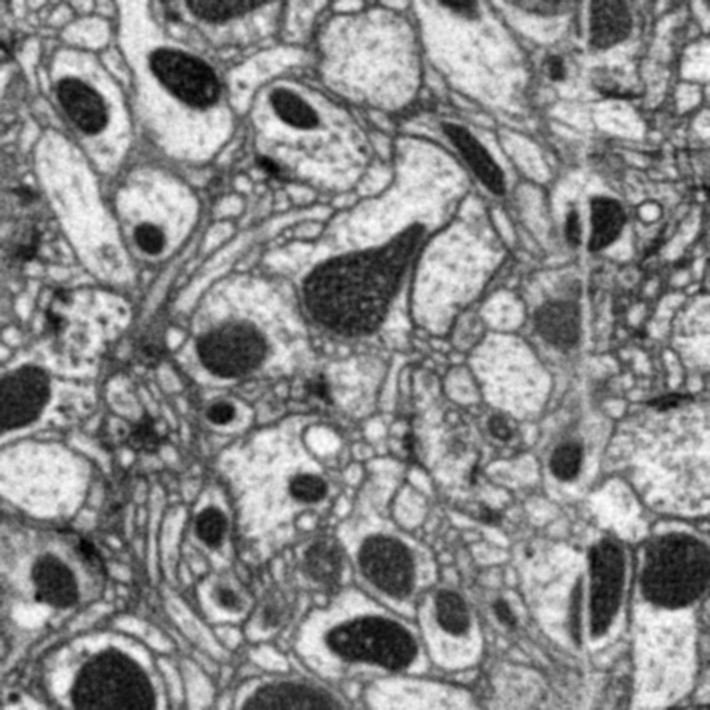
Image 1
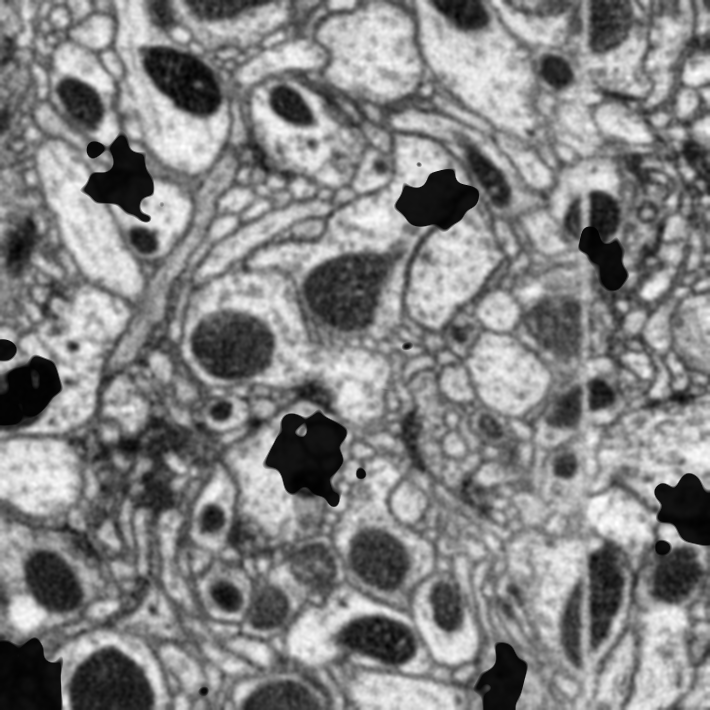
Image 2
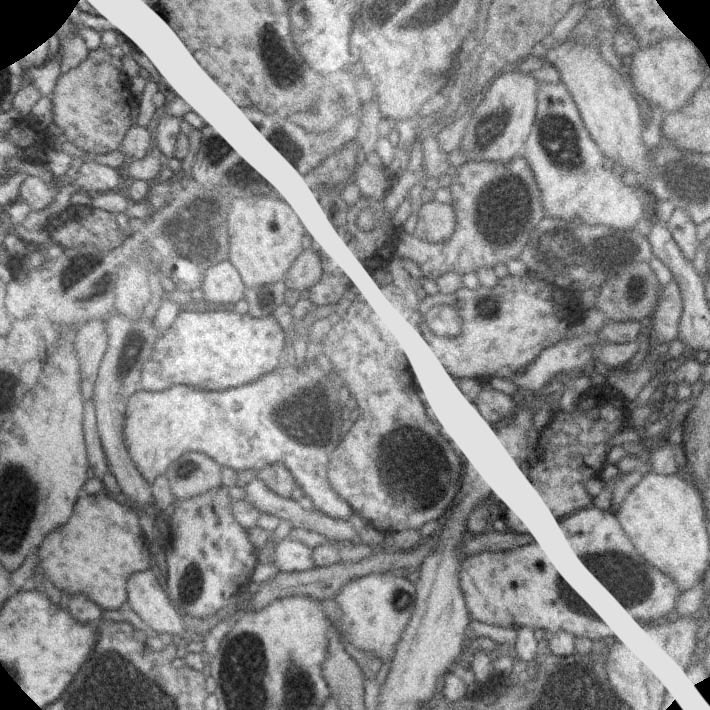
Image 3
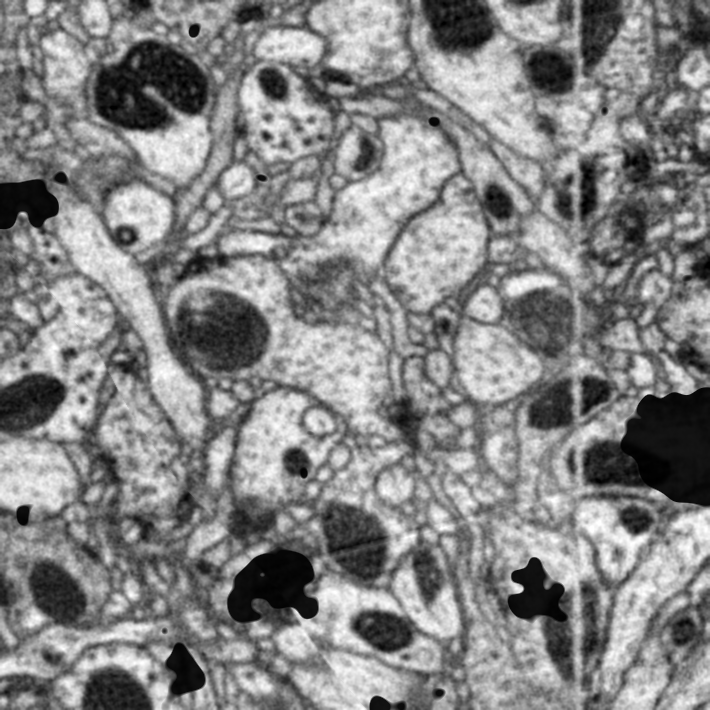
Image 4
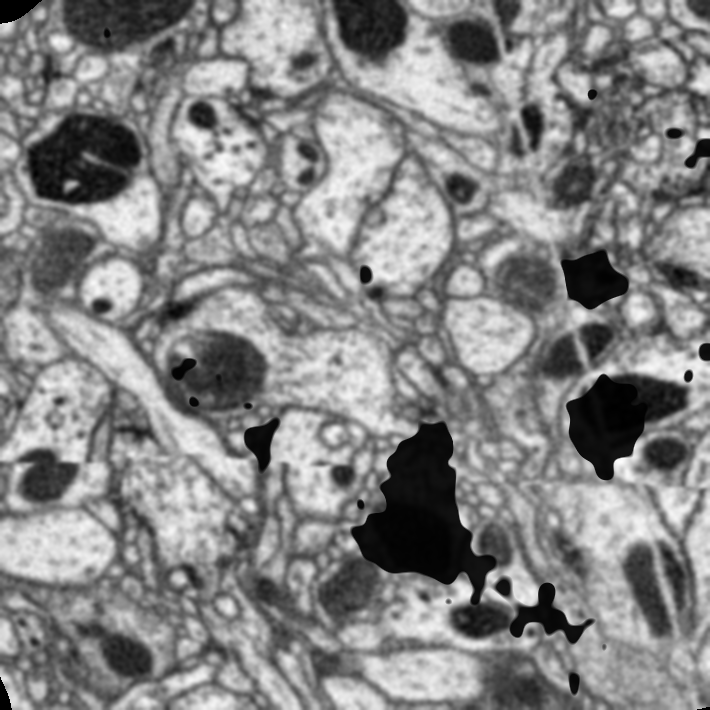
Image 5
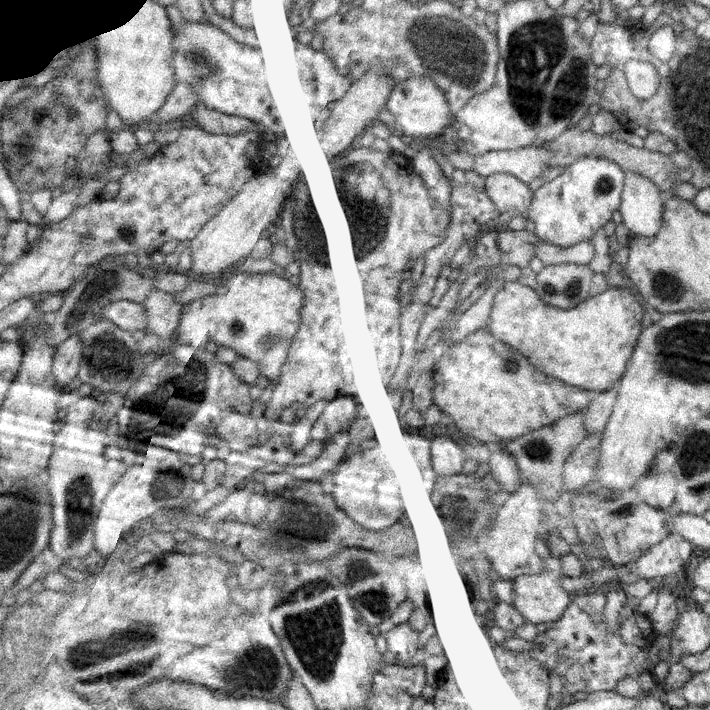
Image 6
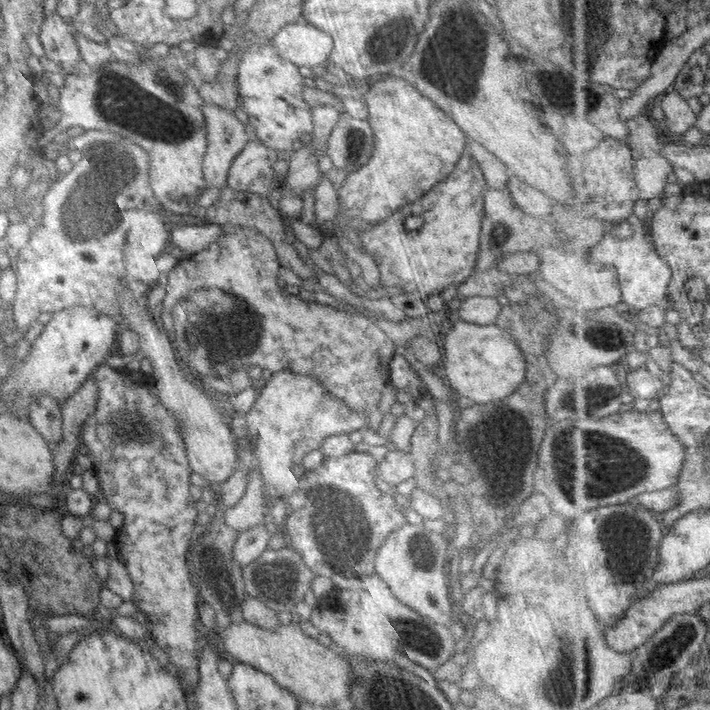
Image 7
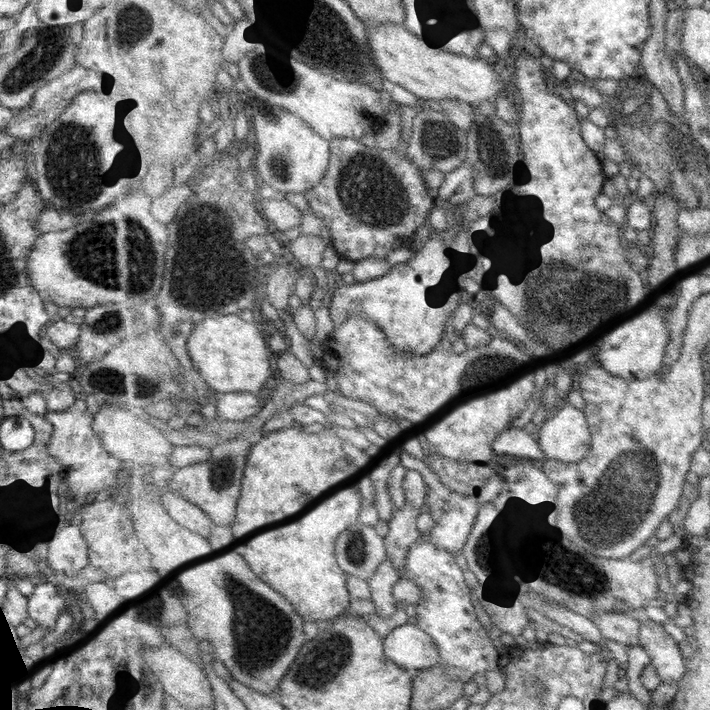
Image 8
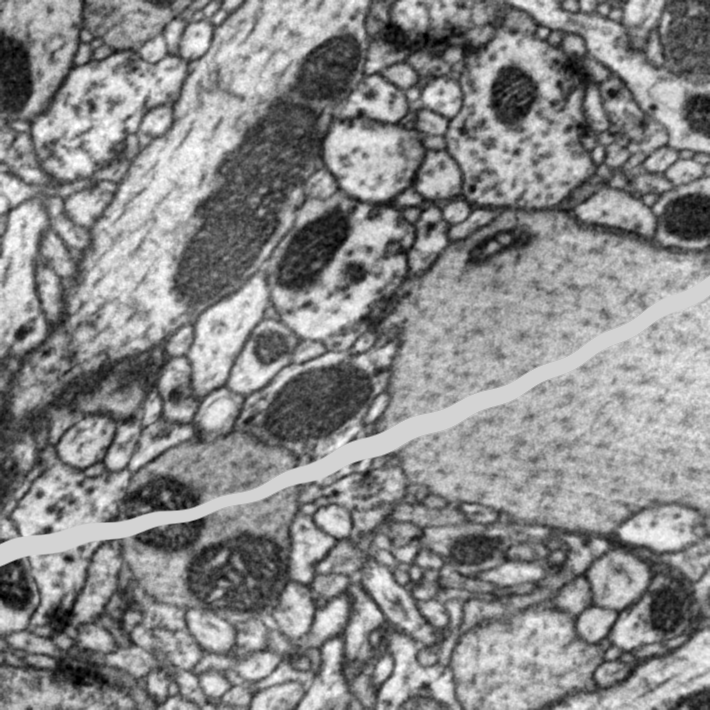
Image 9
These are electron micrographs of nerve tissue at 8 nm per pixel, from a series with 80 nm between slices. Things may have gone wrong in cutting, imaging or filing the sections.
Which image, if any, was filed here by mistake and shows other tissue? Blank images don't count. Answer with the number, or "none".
9

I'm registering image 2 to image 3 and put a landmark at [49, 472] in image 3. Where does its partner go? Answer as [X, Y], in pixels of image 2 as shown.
[463, 63]

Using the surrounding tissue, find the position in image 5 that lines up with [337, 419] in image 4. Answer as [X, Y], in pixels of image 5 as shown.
[353, 428]

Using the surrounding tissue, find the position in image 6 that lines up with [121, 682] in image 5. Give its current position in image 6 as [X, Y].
[1, 140]

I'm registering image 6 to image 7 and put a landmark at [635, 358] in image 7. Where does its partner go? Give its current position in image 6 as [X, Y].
[420, 627]

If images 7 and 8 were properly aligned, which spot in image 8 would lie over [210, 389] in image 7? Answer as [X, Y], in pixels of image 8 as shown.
[514, 338]

